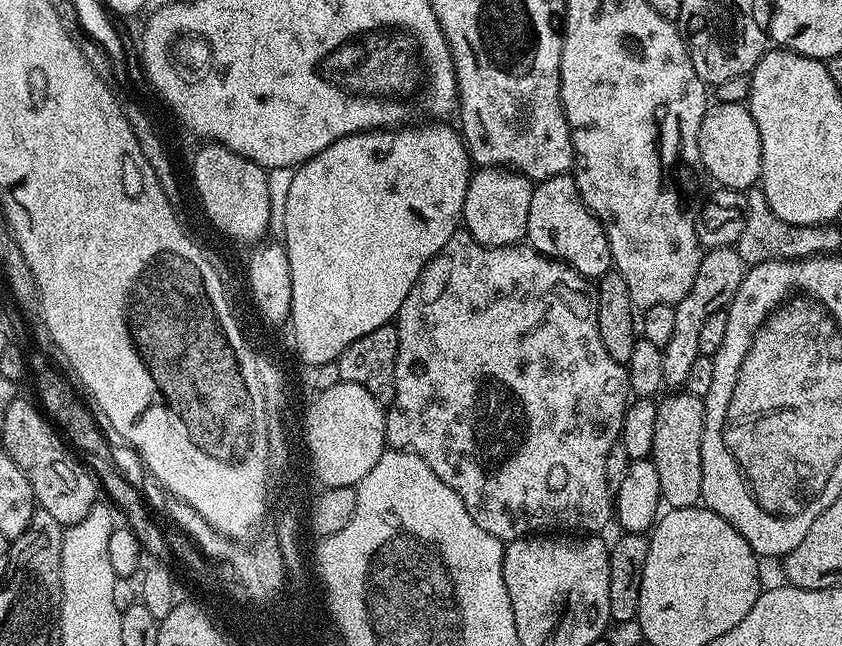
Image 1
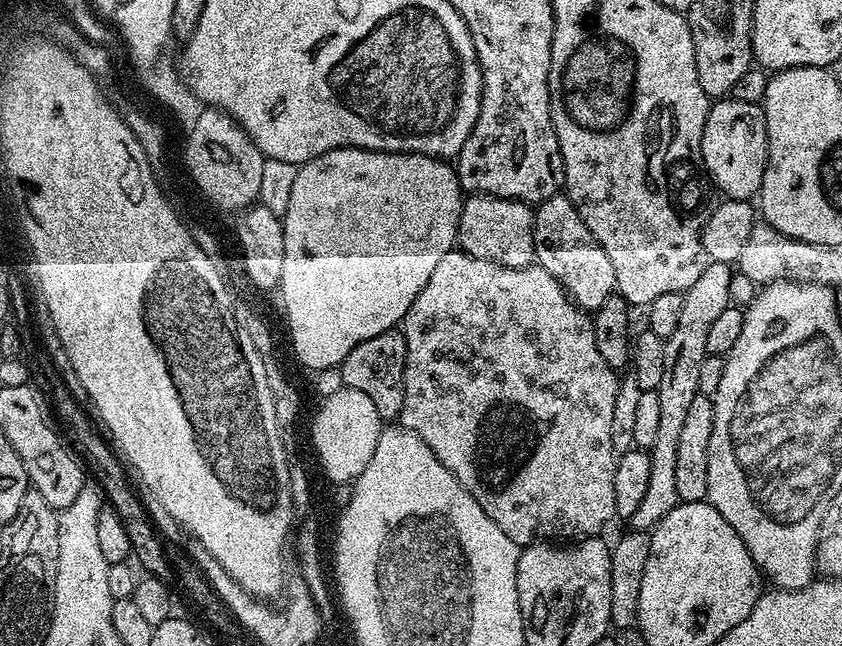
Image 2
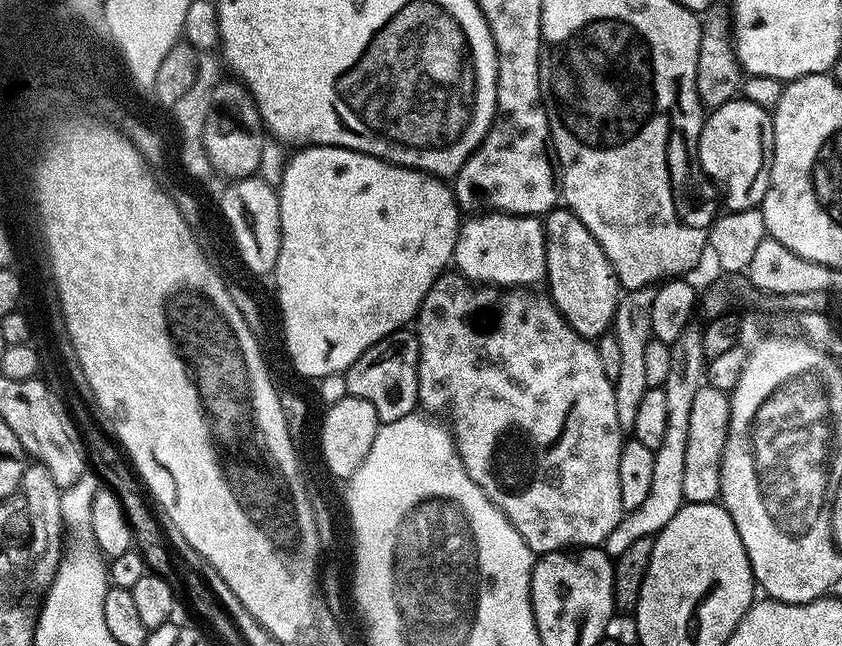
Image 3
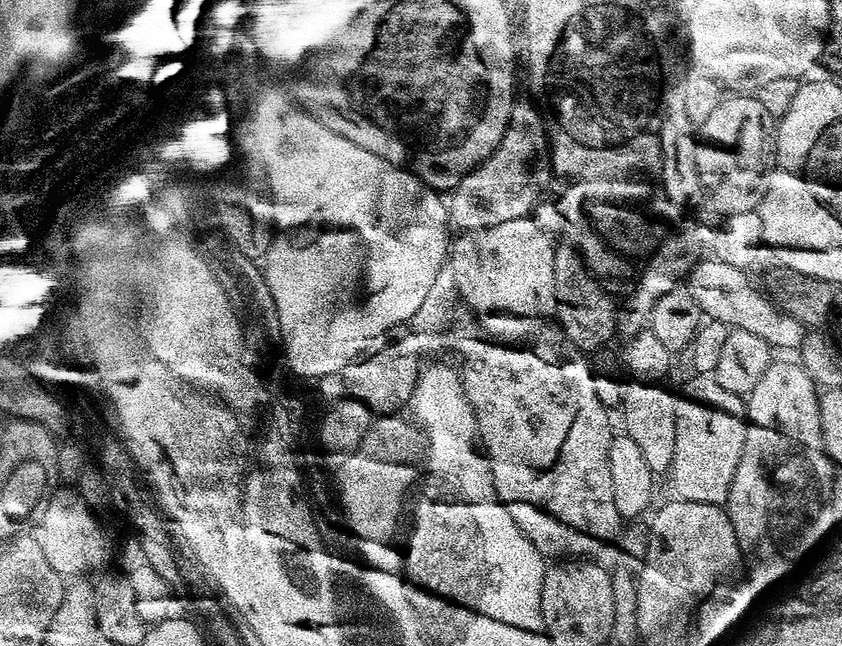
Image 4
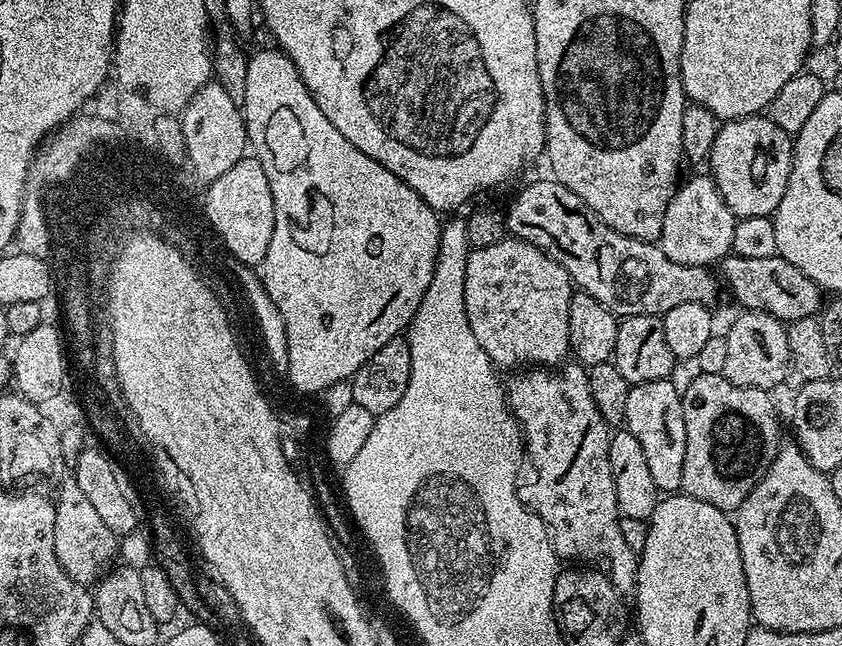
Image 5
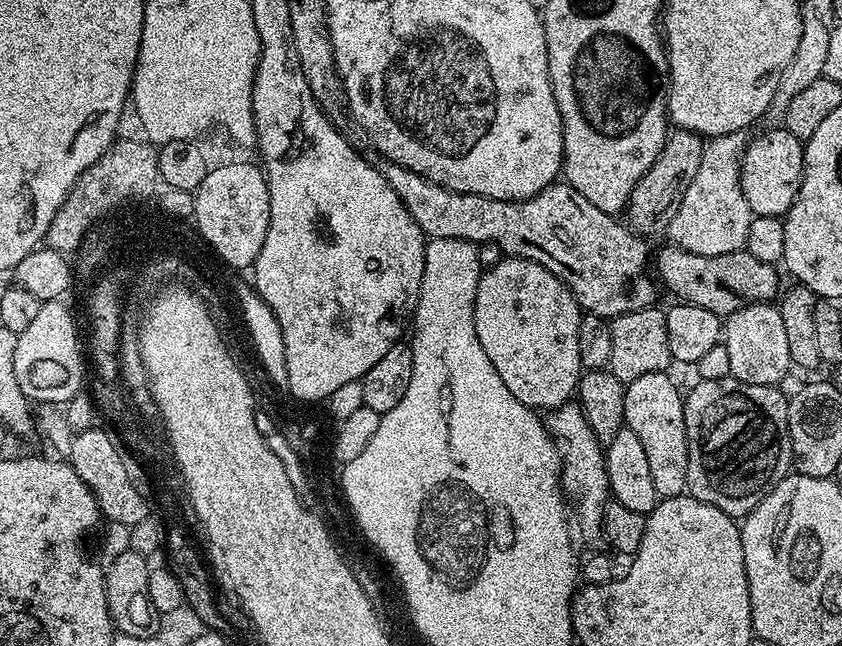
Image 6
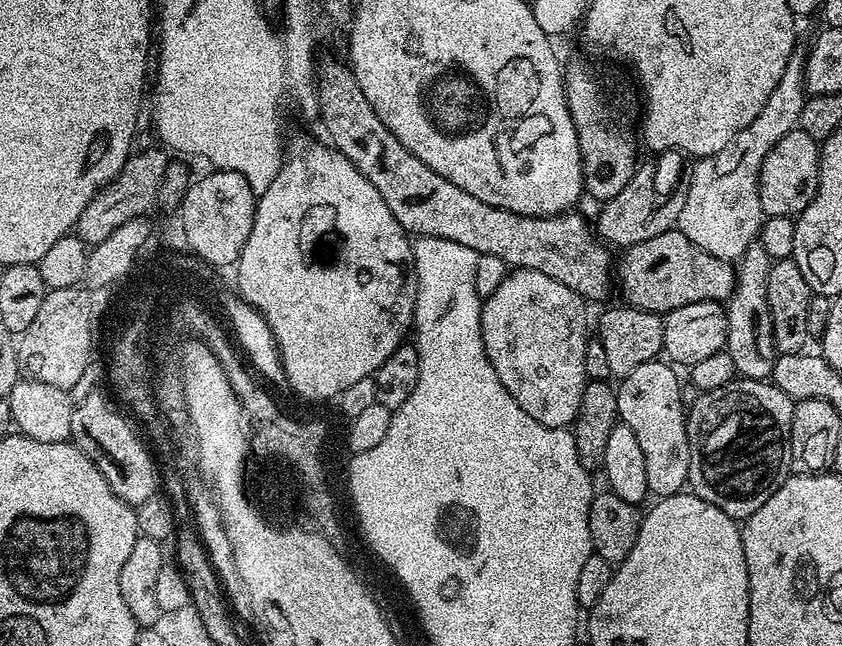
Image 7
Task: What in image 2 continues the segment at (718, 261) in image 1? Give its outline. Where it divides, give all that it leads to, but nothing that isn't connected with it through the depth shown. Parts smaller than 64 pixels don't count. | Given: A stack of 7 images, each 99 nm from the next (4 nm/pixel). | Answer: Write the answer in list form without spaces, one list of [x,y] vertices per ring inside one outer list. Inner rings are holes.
[[[705,263],[698,282],[683,293],[682,314],[678,317],[678,327],[664,341],[666,354],[666,370],[662,374],[662,382],[658,389],[660,397],[658,435],[654,437],[654,446],[648,452],[650,458],[650,483],[646,485],[646,495],[642,498],[638,510],[630,518],[630,524],[636,530],[651,530],[656,523],[676,505],[681,503],[678,485],[675,482],[675,466],[678,463],[678,437],[682,434],[682,426],[686,423],[686,413],[690,410],[690,402],[700,395],[698,386],[699,366],[709,356],[706,350],[706,333],[718,314],[730,306],[728,300],[732,296],[733,269],[726,264]]]

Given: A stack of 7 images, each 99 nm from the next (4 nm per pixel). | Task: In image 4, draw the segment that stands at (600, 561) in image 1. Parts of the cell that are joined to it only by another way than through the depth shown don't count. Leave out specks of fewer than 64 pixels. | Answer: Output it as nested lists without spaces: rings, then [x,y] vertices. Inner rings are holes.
[[[588,558],[556,562],[544,574],[542,614],[544,624],[610,624],[614,623],[613,573]]]

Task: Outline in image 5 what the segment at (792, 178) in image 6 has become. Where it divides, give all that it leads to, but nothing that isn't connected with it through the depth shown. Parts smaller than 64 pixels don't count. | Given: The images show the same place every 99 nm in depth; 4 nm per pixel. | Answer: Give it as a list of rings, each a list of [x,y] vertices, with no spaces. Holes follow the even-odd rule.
[[[764,114],[721,123],[706,164],[712,167],[712,181],[736,217],[775,213],[782,194],[786,194],[786,182],[792,169],[792,145],[789,133]]]

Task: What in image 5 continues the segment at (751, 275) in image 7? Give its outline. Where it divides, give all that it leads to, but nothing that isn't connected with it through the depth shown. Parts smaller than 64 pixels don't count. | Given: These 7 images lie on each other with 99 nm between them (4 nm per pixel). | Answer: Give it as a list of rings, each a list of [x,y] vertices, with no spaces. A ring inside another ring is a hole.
[[[744,310],[741,316],[729,326],[724,336],[726,342],[726,366],[722,375],[734,386],[773,390],[790,372],[790,346],[788,329],[781,321],[765,312]]]

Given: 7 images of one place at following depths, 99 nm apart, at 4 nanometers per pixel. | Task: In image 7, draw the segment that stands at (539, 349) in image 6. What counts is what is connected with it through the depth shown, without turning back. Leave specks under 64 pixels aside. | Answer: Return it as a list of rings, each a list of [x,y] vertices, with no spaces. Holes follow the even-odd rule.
[[[517,268],[509,271],[507,278],[497,286],[494,294],[483,297],[480,306],[482,342],[490,358],[490,366],[498,374],[502,386],[510,390],[514,402],[542,426],[568,428],[575,421],[582,402],[582,390],[588,380],[586,374],[586,346],[590,339],[588,316],[584,313],[586,301],[570,286],[562,286],[550,274],[538,270]]]

